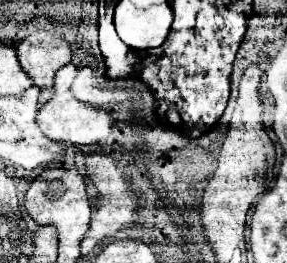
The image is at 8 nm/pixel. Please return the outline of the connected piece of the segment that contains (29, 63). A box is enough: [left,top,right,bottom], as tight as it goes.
[16,26,72,105]

